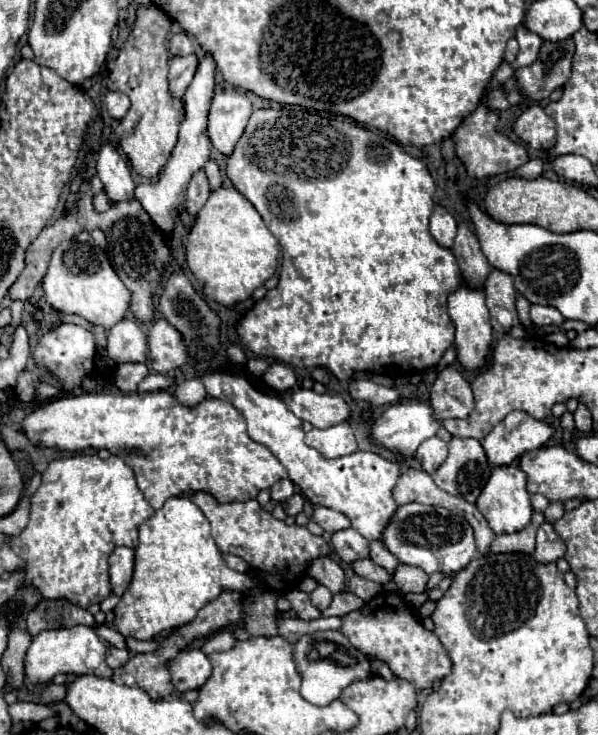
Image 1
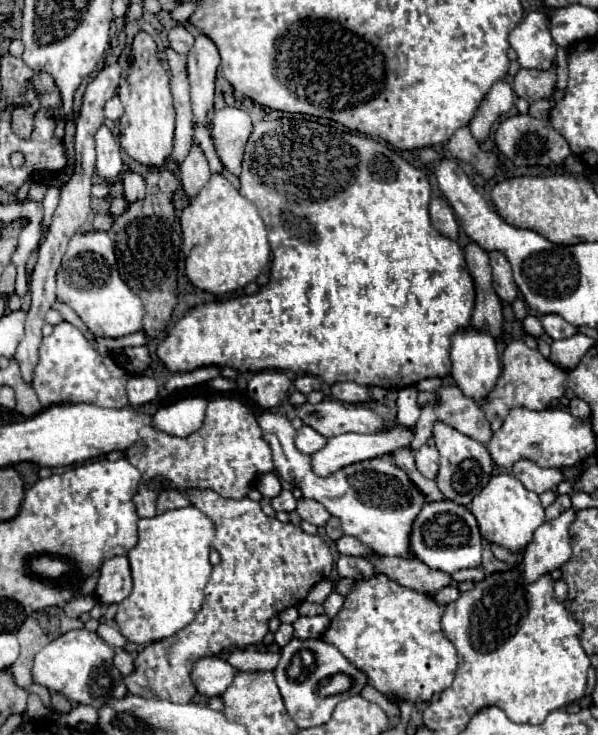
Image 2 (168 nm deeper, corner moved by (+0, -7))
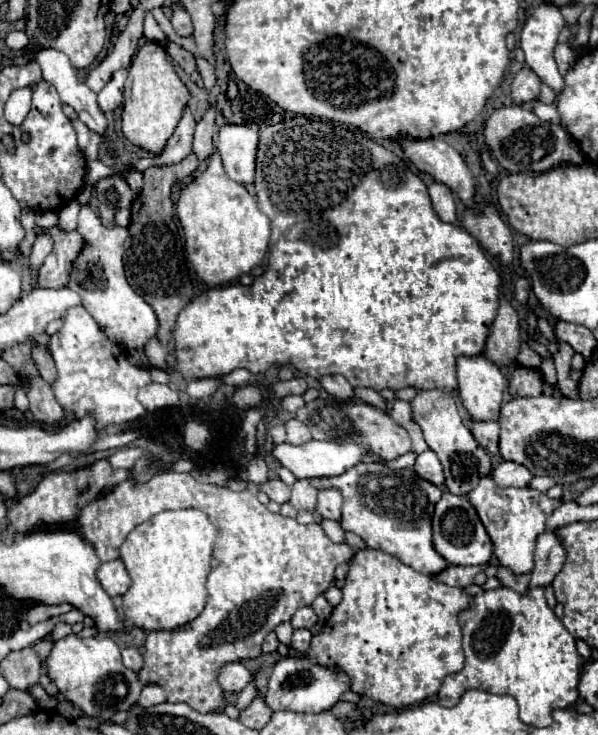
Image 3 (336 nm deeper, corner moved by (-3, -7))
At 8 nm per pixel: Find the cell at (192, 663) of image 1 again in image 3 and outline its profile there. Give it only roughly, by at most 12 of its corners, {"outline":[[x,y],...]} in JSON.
{"outline":[[241,662],[219,668],[223,692],[237,694],[251,680]]}

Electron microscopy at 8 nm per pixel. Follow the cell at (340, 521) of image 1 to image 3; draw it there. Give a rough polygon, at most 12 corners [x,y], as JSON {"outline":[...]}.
{"outline":[[311,480],[293,484],[291,504],[297,510],[317,508]]}

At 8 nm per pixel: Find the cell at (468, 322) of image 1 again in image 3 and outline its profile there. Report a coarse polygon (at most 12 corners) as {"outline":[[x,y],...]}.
{"outline":[[485,354],[457,358],[473,420],[497,420],[507,380]]}

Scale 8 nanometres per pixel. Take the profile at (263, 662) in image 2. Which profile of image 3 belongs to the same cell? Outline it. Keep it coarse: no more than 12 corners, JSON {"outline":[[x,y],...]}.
{"outline":[[255,676],[235,700],[235,706],[245,708],[255,696]]}

